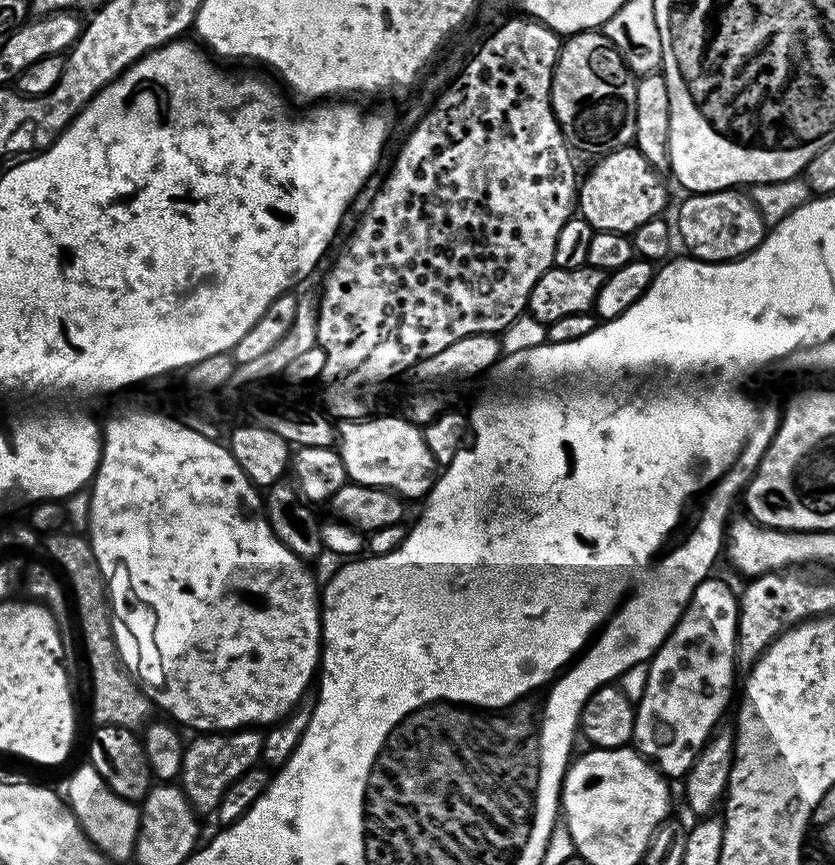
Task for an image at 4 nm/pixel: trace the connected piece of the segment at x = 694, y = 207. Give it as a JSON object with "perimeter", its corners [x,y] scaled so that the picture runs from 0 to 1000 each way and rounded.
{"perimeter":[[[867,217],[862,222],[836,222],[820,225],[814,236],[814,246],[810,250],[810,264],[814,267],[814,277],[825,287],[828,295],[835,301],[885,301],[896,291],[901,291],[915,279],[917,272],[916,251],[911,242],[895,227],[895,221],[881,217]]]}

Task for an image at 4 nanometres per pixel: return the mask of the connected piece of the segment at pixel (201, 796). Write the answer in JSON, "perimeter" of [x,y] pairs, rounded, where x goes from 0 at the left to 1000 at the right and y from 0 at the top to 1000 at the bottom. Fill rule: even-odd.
{"perimeter":[[[279,844],[272,849],[240,849],[236,850],[235,883],[236,888],[222,886],[216,889],[213,898],[218,914],[230,928],[236,940],[257,940],[263,924],[273,916],[273,910],[281,902],[298,896],[308,882],[313,882],[316,873],[316,851],[307,844]]]}

